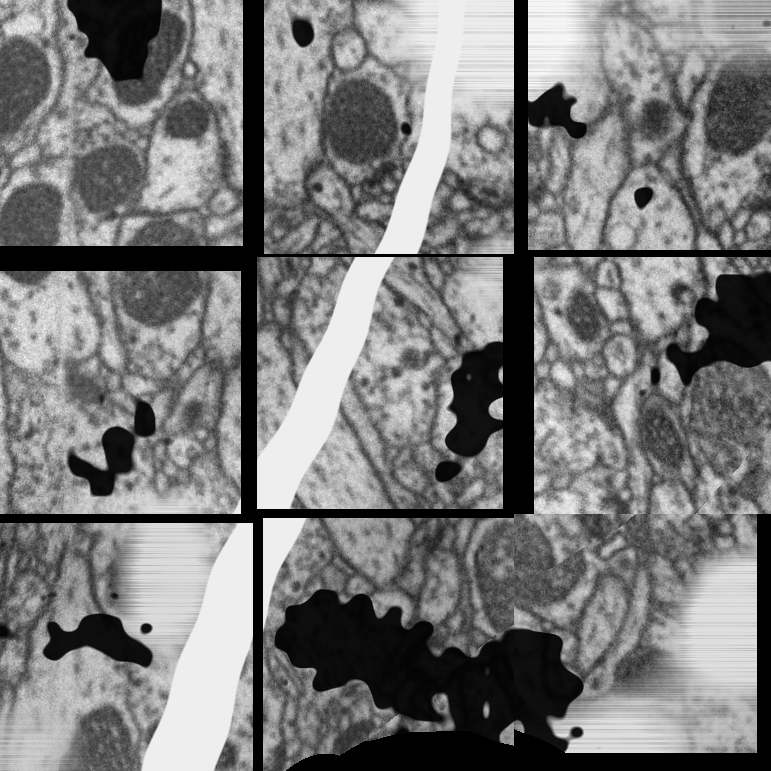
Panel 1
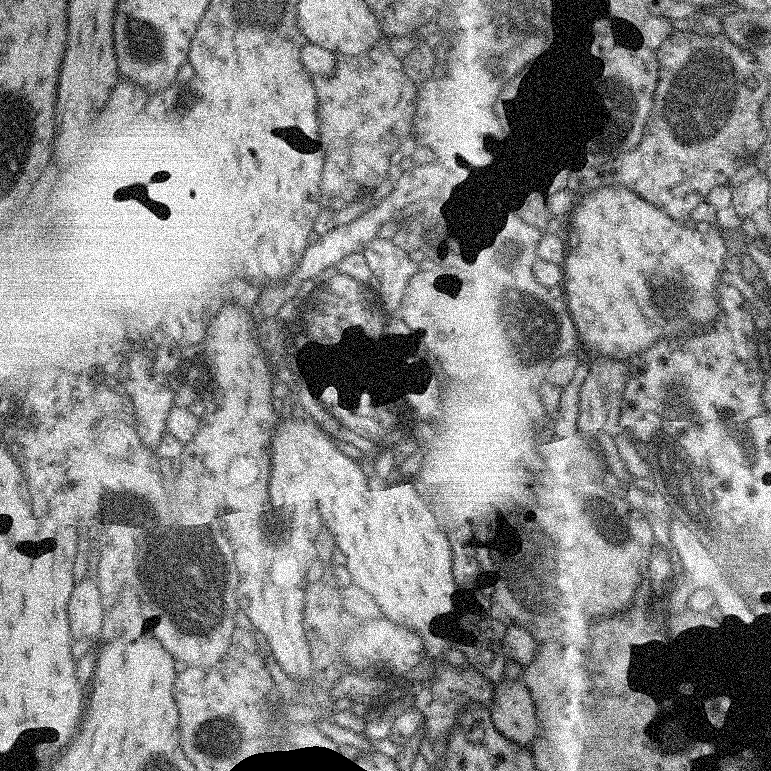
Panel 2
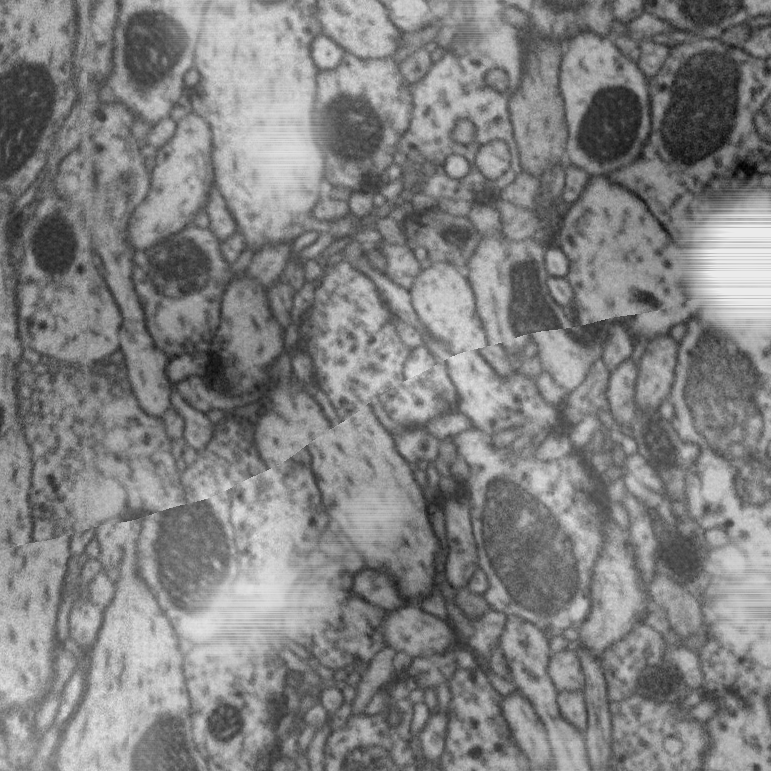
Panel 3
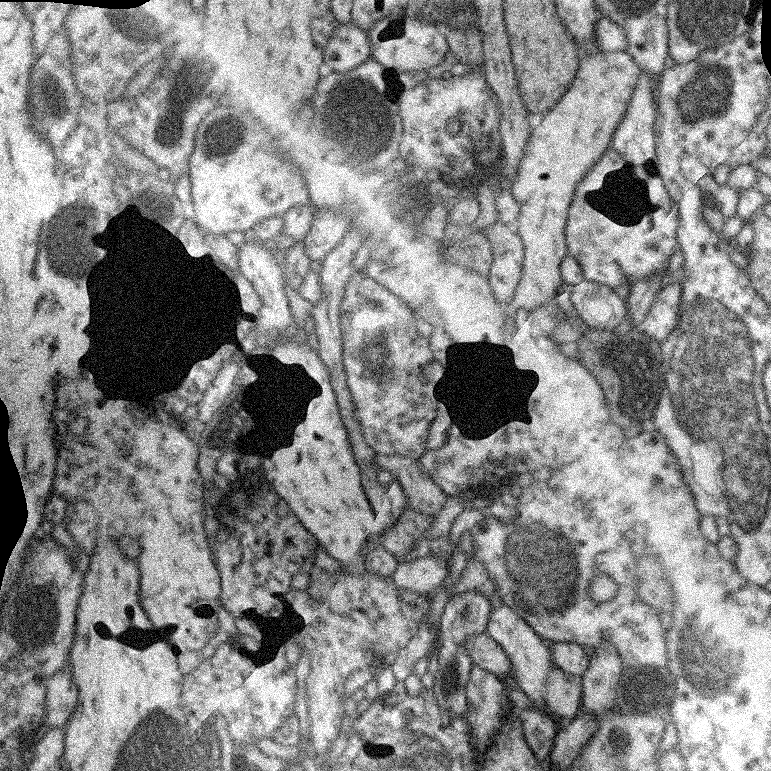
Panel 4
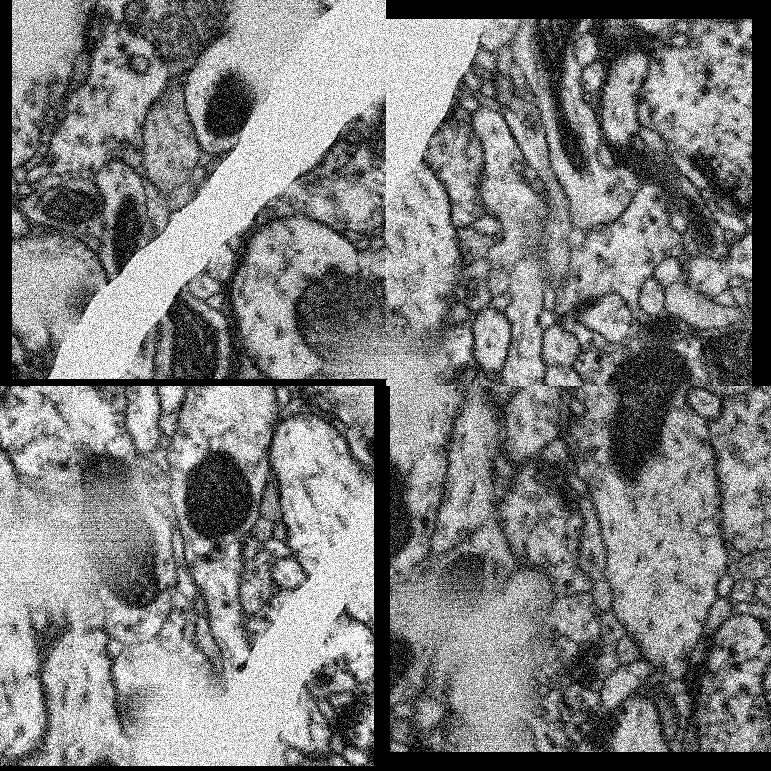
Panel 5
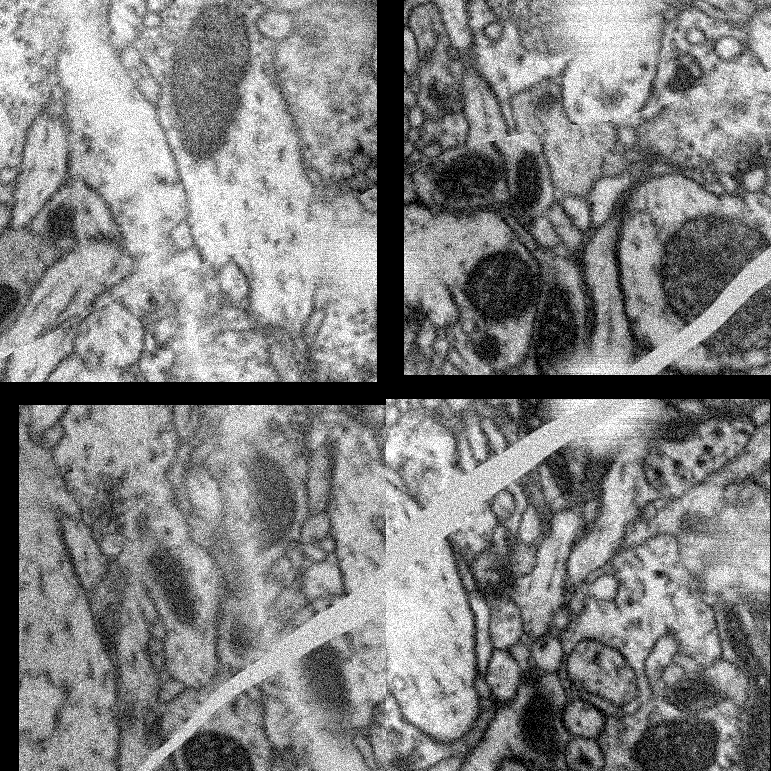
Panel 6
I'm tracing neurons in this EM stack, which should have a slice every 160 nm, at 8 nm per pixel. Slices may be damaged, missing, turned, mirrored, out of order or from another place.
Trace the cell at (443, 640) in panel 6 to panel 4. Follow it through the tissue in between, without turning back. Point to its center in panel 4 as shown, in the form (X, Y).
(306, 452)

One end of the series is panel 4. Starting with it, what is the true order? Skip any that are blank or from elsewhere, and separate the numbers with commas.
4, 1, 3, 2, 5, 6

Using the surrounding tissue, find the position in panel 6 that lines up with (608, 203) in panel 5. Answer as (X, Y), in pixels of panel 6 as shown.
(618, 559)

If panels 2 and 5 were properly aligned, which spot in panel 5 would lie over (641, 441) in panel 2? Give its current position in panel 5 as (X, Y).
(625, 106)

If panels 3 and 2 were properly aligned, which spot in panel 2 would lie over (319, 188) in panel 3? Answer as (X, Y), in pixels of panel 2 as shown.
(318, 194)

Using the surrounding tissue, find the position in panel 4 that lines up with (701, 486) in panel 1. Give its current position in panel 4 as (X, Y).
(676, 446)

